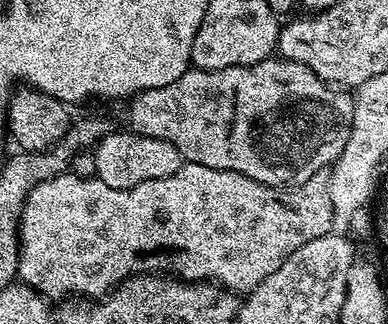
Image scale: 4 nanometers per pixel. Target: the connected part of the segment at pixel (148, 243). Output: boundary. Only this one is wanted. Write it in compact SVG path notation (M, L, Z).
M184 162L181 163L177 172L170 174L170 178L154 178L150 182L142 182L133 188L111 188L101 180L73 176L71 171L65 170L59 176L54 176L36 186L25 200L24 213L21 216L19 228L20 264L18 276L23 283L36 289L45 298L53 298L52 296L68 298L73 294L80 298L103 298L117 284L130 279L131 276L138 276L147 273L149 270L159 269L156 267L159 266L160 260L169 259L168 264L173 268L171 271L189 282L203 280L219 282L223 287L237 294L247 294L263 280L270 278L270 274L274 274L274 270L278 270L278 266L282 266L282 262L286 262L286 258L290 258L290 254L294 254L294 250L306 246L306 242L310 242L314 238L329 235L333 231L332 224L334 225L332 186L327 171L314 173L299 188L267 188L262 182L254 182L237 172L214 170L210 166Z

